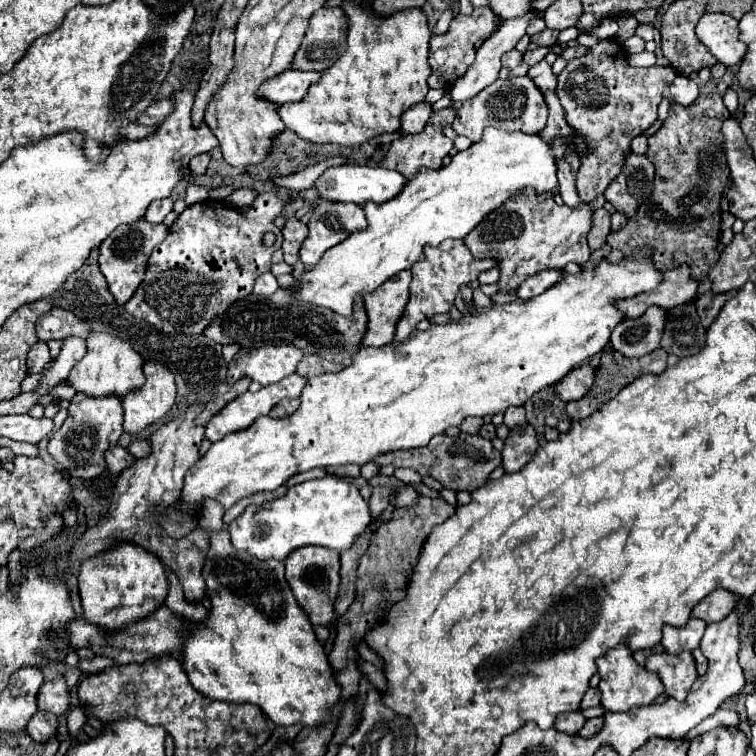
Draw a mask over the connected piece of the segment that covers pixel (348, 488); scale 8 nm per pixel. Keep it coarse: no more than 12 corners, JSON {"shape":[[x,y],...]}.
{"shape":[[334,476],[248,506],[226,526],[236,550],[284,562],[302,546],[352,548],[370,524]]}

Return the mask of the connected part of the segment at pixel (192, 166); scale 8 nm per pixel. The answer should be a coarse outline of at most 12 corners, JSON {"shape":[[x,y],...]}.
{"shape":[[210,155],[192,158],[188,167],[192,174],[205,175]]}

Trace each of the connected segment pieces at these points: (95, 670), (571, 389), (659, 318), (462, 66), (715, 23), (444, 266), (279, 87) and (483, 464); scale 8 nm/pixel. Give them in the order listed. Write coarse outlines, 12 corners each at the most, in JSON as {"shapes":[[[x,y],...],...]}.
{"shapes":[[[106,656],[80,660],[78,668],[84,674],[100,674],[114,660]],[[584,362],[552,388],[560,400],[580,400],[594,368]],[[648,308],[622,320],[614,350],[640,358],[660,348],[666,310]],[[490,8],[454,16],[432,36],[430,88],[448,90],[496,30]],[[704,14],[696,36],[726,66],[746,52],[738,20]],[[462,240],[426,248],[412,266],[410,302],[392,344],[422,320],[448,314],[460,290],[496,260]],[[288,70],[264,82],[258,96],[300,102],[320,72]],[[434,436],[380,466],[412,468],[450,490],[476,490],[502,464],[482,436]]]}

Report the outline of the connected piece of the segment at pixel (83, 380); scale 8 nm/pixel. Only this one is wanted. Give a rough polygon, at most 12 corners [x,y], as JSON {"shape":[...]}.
{"shape":[[92,332],[66,380],[78,394],[124,398],[144,386],[144,360]]}

